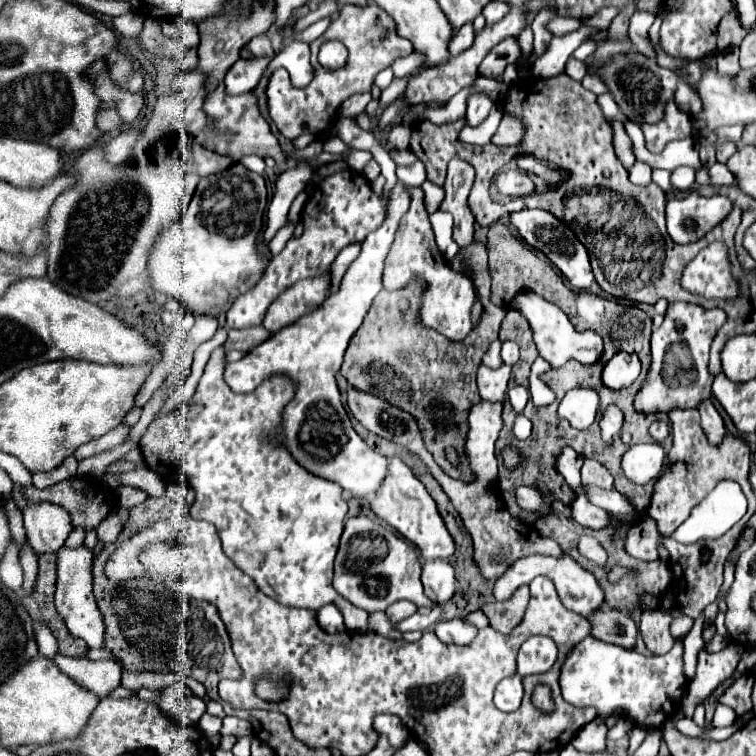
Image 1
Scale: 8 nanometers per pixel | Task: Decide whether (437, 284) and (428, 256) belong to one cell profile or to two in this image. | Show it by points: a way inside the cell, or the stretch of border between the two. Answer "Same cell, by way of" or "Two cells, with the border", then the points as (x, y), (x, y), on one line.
Same cell, by way of (434, 276)

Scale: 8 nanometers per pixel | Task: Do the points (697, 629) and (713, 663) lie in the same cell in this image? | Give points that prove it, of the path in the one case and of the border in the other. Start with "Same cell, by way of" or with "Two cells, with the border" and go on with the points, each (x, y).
Two cells, with the border (688, 681), (693, 680), (693, 678), (695, 677), (699, 654), (701, 651), (704, 650)

